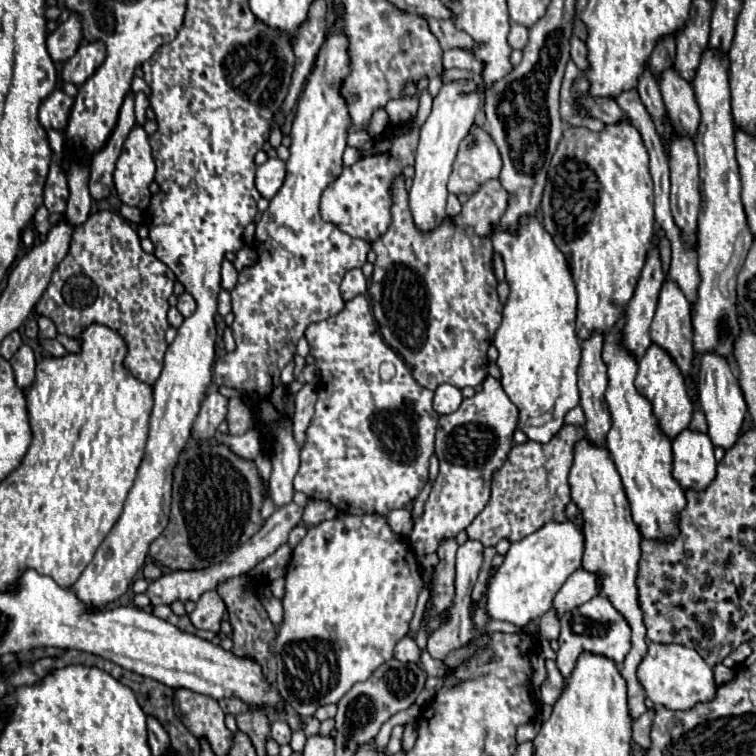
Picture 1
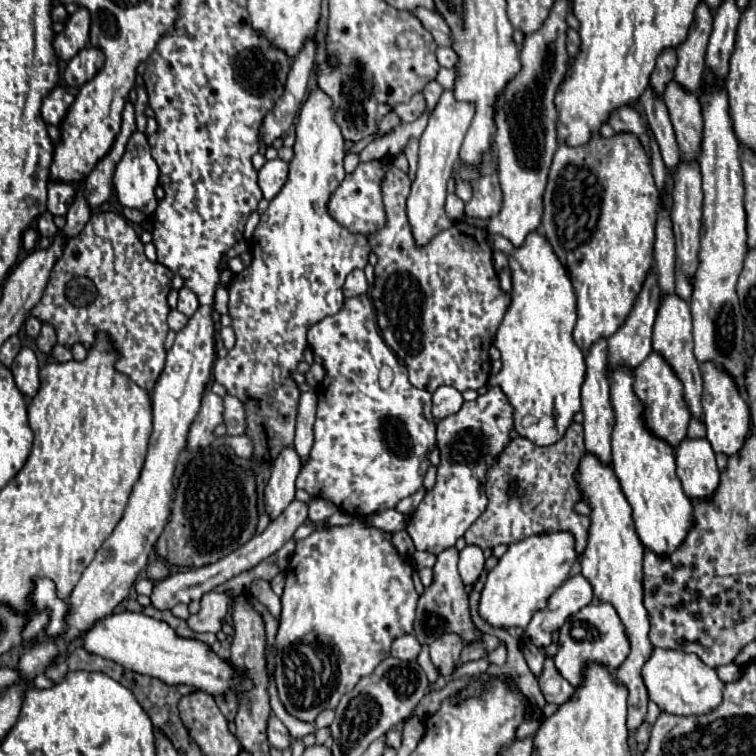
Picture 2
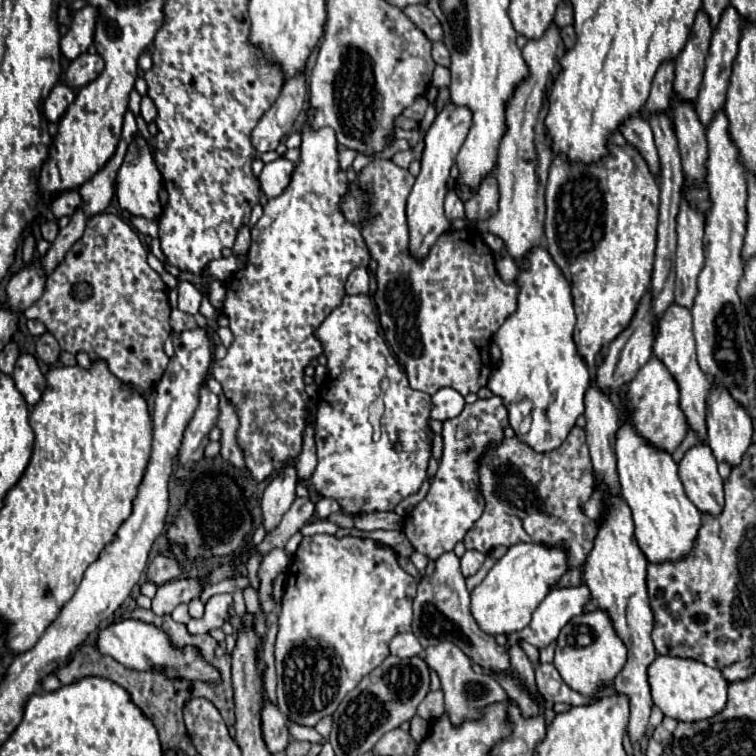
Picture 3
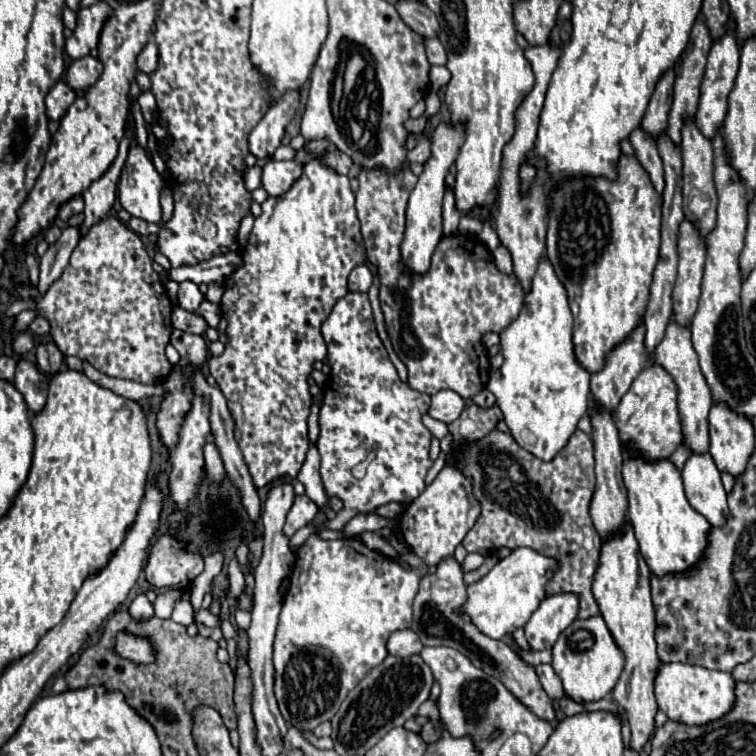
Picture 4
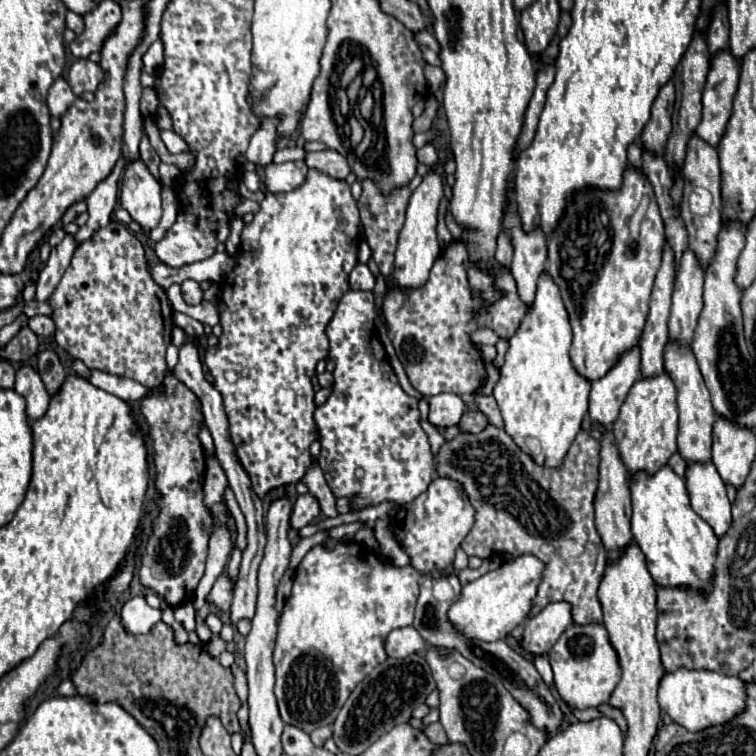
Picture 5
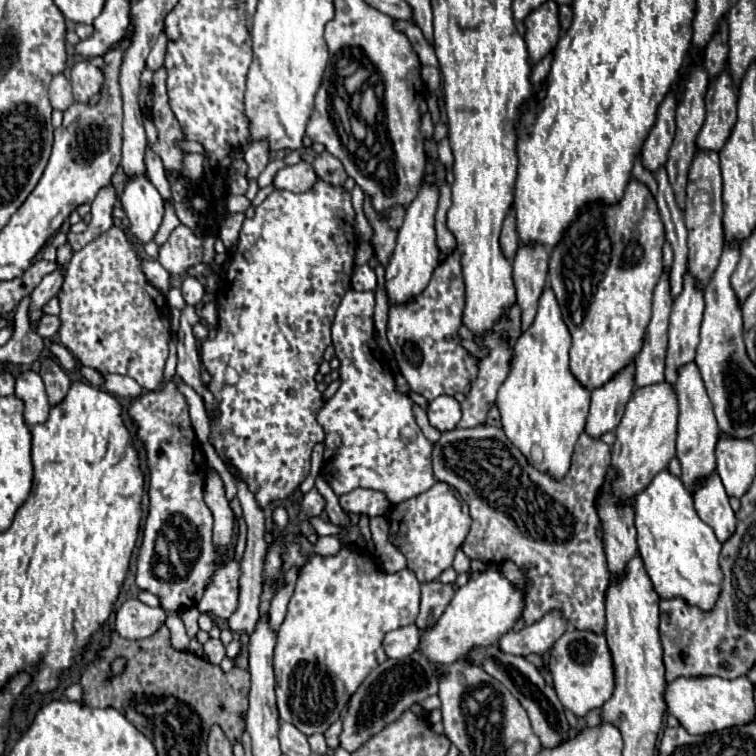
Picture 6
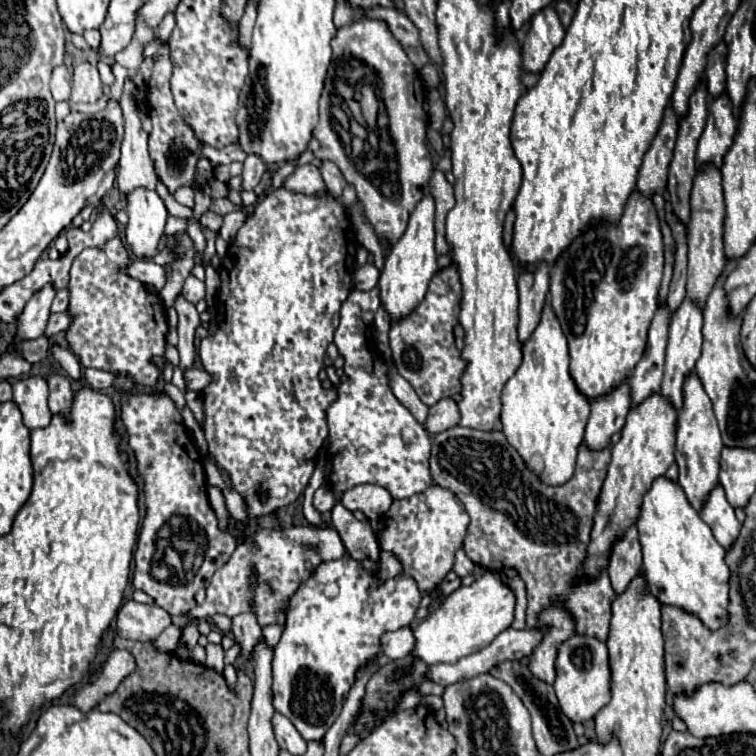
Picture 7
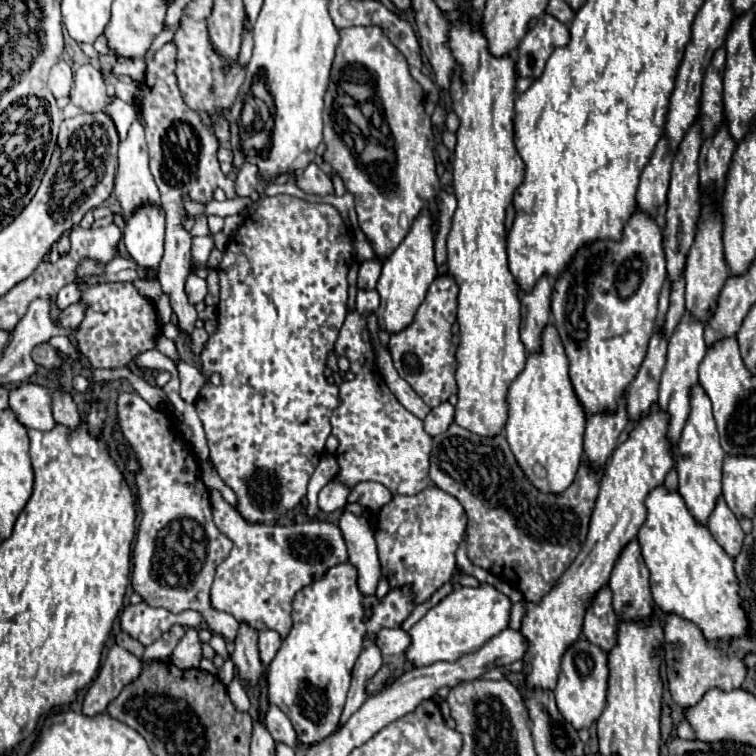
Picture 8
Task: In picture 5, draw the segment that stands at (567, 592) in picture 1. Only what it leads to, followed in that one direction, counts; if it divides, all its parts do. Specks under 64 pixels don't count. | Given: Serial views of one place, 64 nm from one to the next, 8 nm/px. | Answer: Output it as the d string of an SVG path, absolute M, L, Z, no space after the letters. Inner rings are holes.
M568 602L548 604L538 616L524 624L524 634L518 640L518 646L530 654L546 654L570 622L572 614Z

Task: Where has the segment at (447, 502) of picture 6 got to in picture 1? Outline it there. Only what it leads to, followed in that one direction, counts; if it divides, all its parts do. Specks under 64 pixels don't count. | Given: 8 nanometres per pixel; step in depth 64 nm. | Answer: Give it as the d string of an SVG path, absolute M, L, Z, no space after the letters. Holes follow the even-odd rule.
M492 376L484 380L480 392L472 398L464 398L456 412L440 416L436 430L436 456L440 460L440 472L430 498L424 504L424 512L414 518L414 528L410 532L410 542L416 554L436 552L444 540L456 538L484 510L490 500L492 474L504 464L514 444L512 434L516 430L516 422L518 408Z

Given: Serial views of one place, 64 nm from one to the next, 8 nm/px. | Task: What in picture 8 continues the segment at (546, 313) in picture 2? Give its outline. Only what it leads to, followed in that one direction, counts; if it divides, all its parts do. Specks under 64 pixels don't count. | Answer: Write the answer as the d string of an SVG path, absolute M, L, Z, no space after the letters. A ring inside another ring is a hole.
M552 324L542 332L542 352L530 354L526 368L512 382L508 390L508 422L504 428L516 462L522 472L540 488L540 492L560 494L576 478L580 460L584 456L582 436L586 426L586 414L574 394L568 378L568 360L560 336Z

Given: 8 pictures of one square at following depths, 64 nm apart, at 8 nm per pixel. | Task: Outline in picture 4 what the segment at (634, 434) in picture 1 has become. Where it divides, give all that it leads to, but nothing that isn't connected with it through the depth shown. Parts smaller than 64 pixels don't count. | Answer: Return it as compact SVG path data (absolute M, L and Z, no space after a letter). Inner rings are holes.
M624 450L624 484L628 490L628 522L634 528L640 552L654 576L668 576L676 572L694 570L704 558L704 548L708 548L710 522L698 514L684 494L684 484L680 472L668 460L646 462L640 456L632 456Z

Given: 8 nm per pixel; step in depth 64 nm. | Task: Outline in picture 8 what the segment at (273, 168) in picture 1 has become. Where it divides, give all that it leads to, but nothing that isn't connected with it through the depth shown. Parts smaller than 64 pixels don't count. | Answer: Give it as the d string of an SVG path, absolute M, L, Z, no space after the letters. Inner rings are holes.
M310 164L304 174L302 174L302 180L300 180L300 190L304 190L306 194L312 194L312 196L332 196L334 194L334 184L332 184L332 178L328 174L324 174L316 164Z

